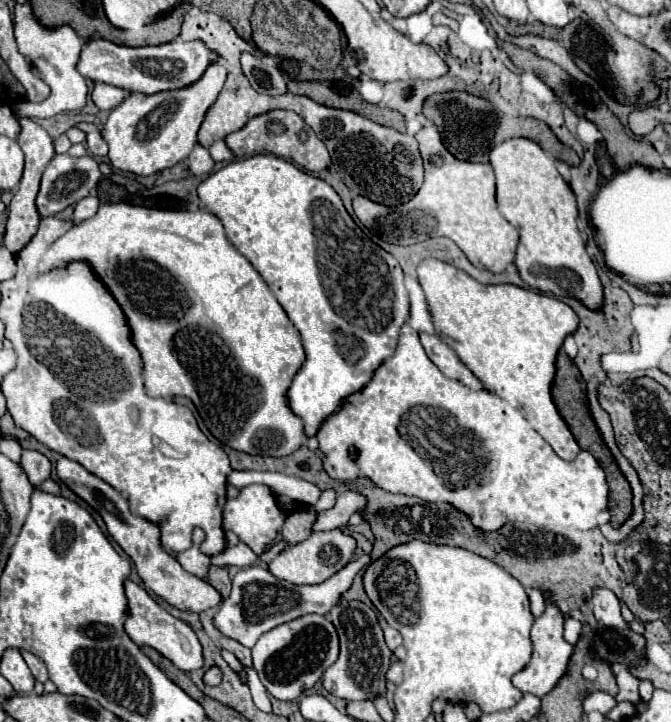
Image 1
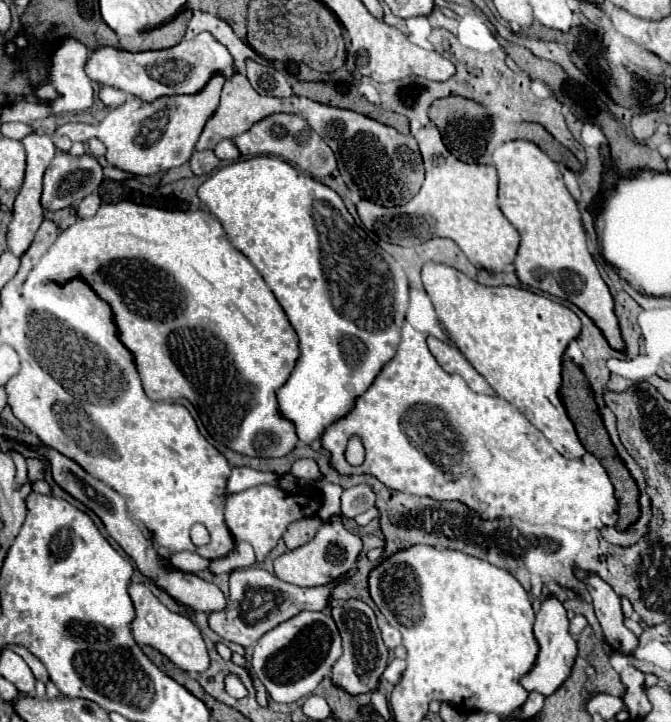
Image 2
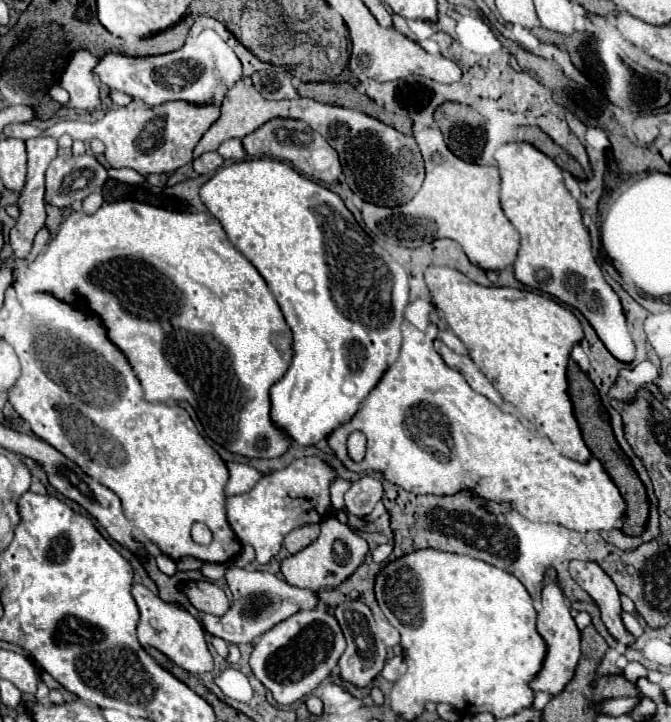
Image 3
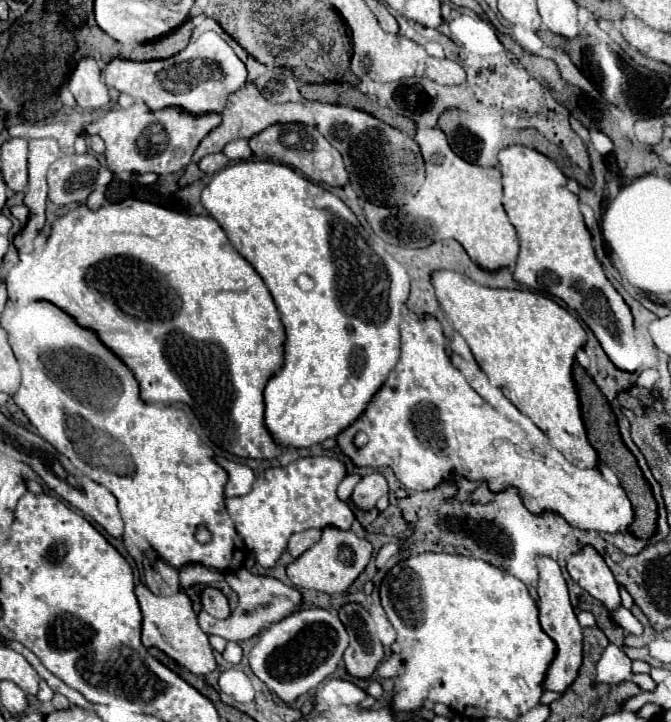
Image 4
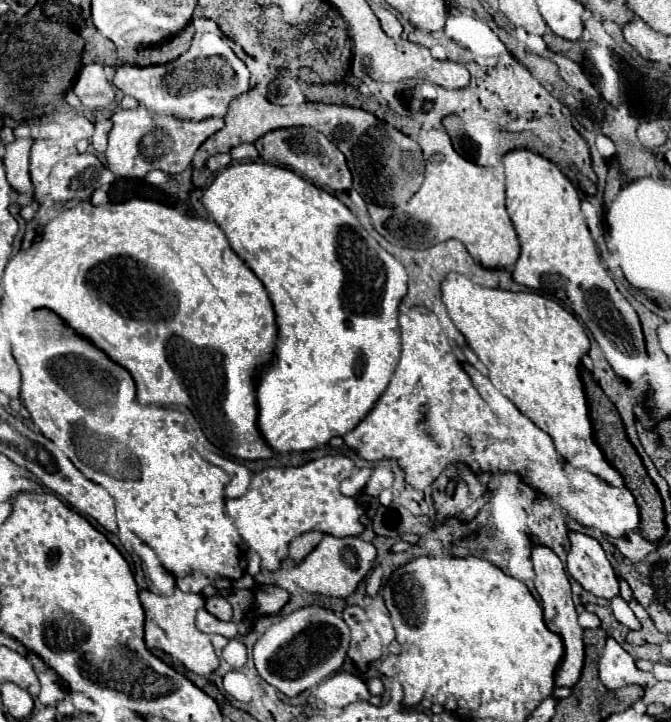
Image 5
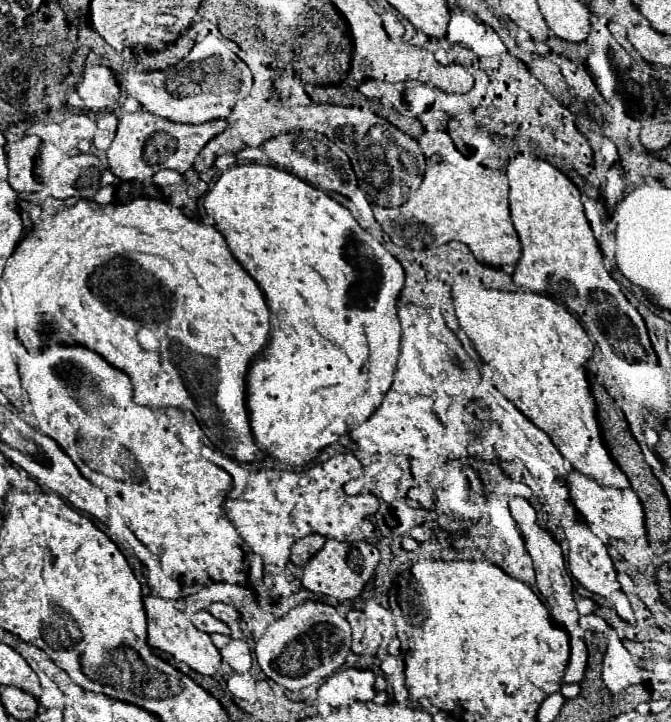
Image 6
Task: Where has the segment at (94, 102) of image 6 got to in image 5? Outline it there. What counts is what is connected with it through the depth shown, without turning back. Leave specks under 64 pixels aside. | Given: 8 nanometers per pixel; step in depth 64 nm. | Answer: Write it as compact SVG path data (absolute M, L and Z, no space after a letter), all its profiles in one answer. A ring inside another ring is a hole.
M100 62L82 66L72 84L72 92L80 98L82 106L88 110L110 106L110 102L114 100L114 88L110 76L106 74L106 66Z

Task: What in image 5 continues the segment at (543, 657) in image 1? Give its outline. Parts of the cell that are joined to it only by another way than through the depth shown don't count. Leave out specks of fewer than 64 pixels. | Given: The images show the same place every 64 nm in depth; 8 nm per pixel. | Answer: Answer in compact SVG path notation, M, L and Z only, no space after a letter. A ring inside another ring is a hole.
M538 546L534 550L532 562L534 562L534 570L536 570L534 586L536 586L536 592L540 594L544 622L546 622L546 626L552 632L556 632L562 638L562 644L564 644L564 656L562 656L562 660L560 660L560 664L556 668L556 686L568 686L568 688L572 688L578 682L580 670L584 666L585 645L582 635L583 629L578 624L578 612L576 612L576 606L574 606L572 596L570 596L570 580L566 576L566 570L564 570L560 558L550 548Z

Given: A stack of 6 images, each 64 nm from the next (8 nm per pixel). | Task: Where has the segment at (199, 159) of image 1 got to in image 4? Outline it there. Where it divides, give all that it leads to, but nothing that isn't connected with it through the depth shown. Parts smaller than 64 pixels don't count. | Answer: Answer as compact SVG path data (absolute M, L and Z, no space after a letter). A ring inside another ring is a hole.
M218 152L218 154L208 154L208 156L204 156L198 166L200 166L202 172L214 174L214 172L218 172L220 168L224 168L226 164L228 164L228 158L226 158L222 152Z

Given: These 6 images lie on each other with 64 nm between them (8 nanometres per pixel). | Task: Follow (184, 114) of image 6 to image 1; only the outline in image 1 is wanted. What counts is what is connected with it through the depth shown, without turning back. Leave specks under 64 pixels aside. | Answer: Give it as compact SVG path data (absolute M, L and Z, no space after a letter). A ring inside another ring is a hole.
M180 38L172 40L172 44L162 44L156 48L128 48L118 46L108 40L92 40L84 46L84 52L80 56L80 74L94 80L112 84L118 88L124 88L128 92L140 92L140 94L156 94L162 90L180 90L192 86L196 80L200 80L210 64L218 60L218 54L210 50L202 40L184 42Z

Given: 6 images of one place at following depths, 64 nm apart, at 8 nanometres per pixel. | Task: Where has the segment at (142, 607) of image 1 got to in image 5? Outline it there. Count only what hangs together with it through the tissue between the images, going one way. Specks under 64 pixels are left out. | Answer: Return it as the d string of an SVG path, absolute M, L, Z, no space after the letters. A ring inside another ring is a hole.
M175 587L172 594L154 594L150 590L140 590L140 602L146 612L146 628L144 638L148 648L160 648L178 662L182 662L188 670L200 676L210 676L218 668L218 656L204 632L196 628L196 612L204 608L207 598L200 594L186 594Z

